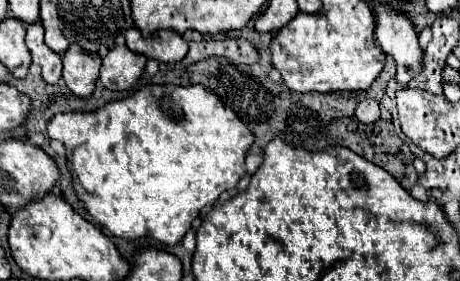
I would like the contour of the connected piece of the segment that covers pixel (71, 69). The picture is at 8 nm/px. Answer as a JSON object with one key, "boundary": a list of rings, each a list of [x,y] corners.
{"boundary":[[[71,45],[63,55],[63,81],[77,97],[89,97],[99,77],[101,57]]]}

